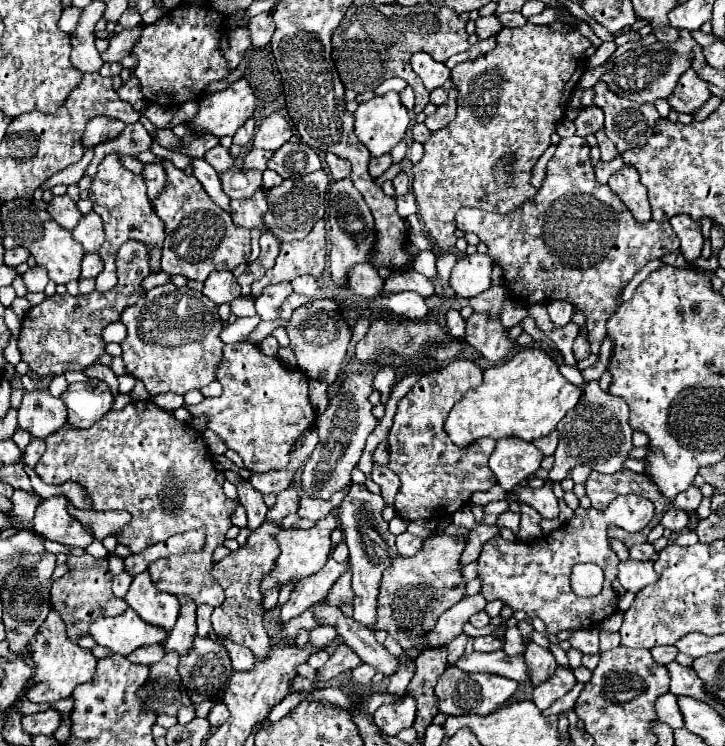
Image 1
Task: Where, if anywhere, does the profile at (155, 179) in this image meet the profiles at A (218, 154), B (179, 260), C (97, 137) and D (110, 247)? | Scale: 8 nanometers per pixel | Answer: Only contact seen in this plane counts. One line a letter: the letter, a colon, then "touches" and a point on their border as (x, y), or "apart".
A: apart
B: touches (165, 187)
C: apart
D: touches (146, 187)

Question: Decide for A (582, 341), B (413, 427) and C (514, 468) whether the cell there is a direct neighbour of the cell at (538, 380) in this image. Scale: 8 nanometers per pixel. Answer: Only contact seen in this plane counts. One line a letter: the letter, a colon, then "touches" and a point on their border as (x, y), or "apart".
A: apart
B: touches (451, 409)
C: touches (516, 437)

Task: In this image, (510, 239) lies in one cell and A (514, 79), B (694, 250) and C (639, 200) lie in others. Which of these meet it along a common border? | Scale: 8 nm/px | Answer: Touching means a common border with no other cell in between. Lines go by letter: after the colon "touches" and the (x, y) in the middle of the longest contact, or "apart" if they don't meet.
A: touches (493, 211)
B: touches (675, 234)
C: touches (625, 205)

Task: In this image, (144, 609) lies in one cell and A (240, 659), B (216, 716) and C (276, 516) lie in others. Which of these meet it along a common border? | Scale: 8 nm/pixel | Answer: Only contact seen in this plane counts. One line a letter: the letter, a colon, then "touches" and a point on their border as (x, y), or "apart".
A: apart
B: apart
C: apart

